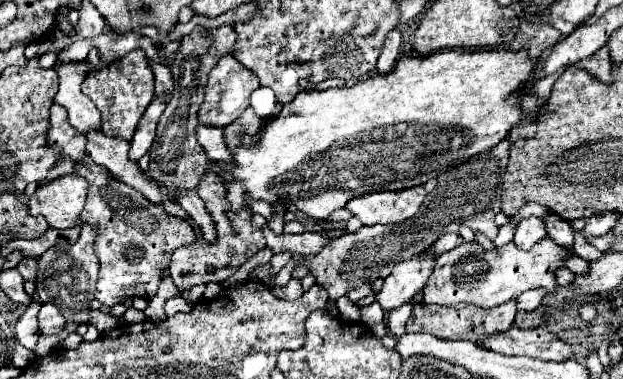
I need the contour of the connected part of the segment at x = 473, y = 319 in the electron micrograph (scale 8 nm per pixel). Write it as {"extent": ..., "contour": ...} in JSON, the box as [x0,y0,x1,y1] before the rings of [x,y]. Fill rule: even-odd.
{"extent":[406,300,516,340],"contour":[[[510,300],[498,308],[478,308],[472,304],[462,306],[438,306],[438,304],[414,304],[412,316],[408,318],[406,332],[426,332],[442,340],[484,340],[488,334],[504,332],[514,324],[516,318],[516,302]]]}

